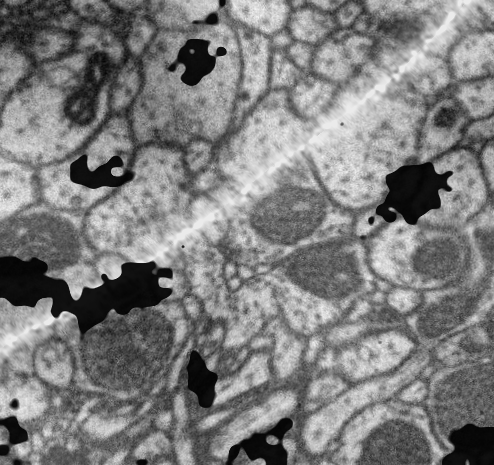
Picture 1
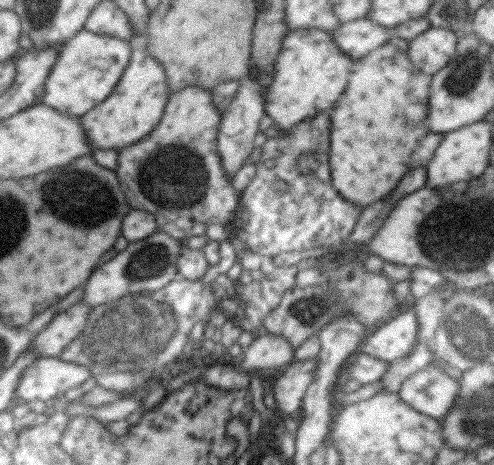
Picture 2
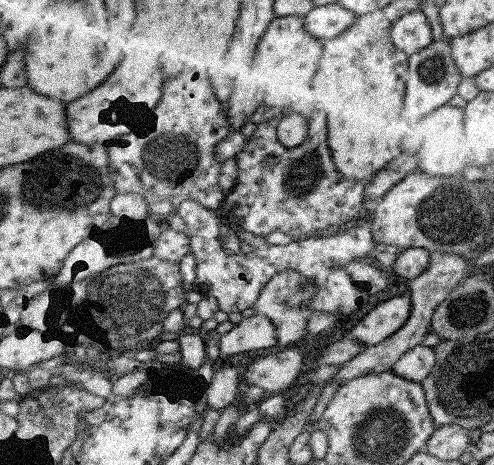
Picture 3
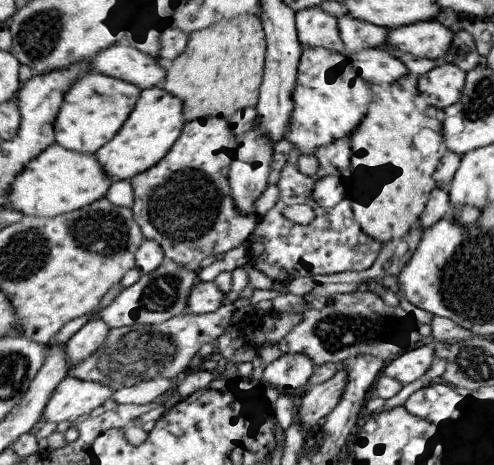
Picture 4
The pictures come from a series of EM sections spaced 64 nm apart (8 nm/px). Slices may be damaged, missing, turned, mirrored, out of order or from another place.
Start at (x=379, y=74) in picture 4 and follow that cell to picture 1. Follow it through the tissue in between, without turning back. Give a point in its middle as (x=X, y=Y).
(x=314, y=93)

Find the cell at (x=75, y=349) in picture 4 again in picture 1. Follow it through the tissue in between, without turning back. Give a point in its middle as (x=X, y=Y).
(x=55, y=365)

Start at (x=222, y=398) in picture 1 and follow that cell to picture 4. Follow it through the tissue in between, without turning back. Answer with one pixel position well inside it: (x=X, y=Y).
(x=287, y=374)

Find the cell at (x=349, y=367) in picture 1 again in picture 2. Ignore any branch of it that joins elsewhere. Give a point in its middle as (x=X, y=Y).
(x=400, y=338)

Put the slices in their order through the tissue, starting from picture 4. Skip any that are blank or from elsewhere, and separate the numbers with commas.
4, 2, 3, 1

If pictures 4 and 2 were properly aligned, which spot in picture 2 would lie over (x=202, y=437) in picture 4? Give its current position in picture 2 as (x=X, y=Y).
(x=192, y=429)

